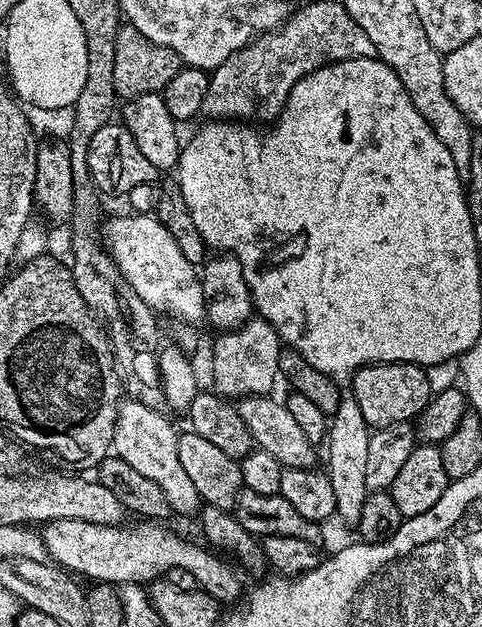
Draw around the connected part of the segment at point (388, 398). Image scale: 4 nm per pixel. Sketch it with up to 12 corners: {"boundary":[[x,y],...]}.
{"boundary":[[365,365],[352,403],[367,426],[413,422],[432,396],[421,365]]}

